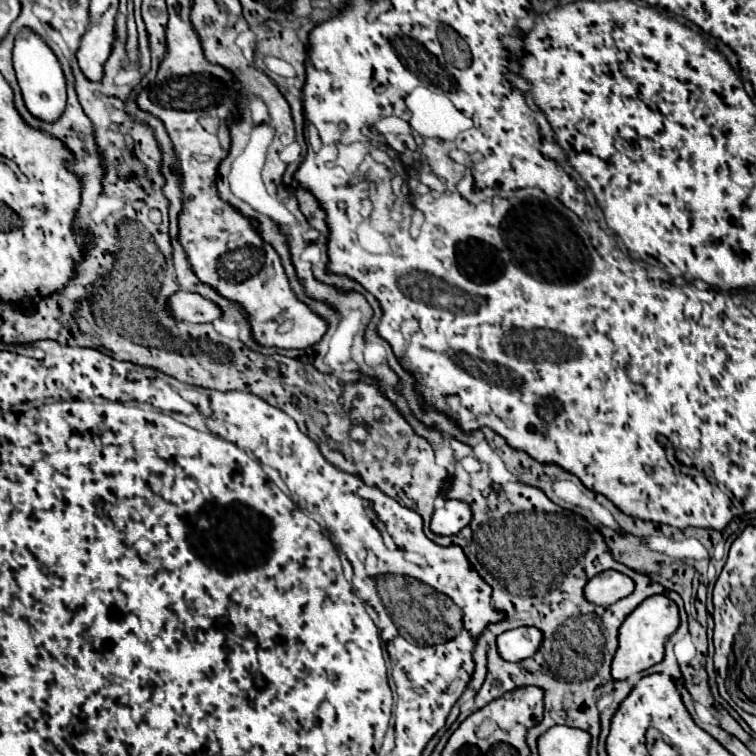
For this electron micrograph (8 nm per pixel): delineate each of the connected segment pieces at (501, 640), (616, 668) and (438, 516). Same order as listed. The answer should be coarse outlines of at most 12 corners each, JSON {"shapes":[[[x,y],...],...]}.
{"shapes":[[[536,628],[502,632],[498,654],[508,662],[530,658],[542,642]],[[650,596],[618,630],[612,678],[664,658],[680,624],[666,596]],[[460,500],[432,514],[430,530],[440,536],[458,534],[472,520]]]}

